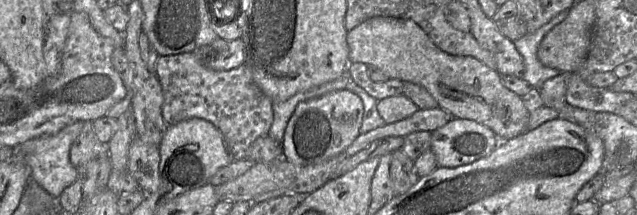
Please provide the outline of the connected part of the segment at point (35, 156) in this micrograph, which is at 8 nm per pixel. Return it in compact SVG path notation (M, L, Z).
M82 121L72 123L56 134L31 139L17 147L16 154L25 156L30 179L35 180L55 199L58 199L62 191L79 178L78 169L69 160L69 152L73 141L82 130L83 124L84 122Z

